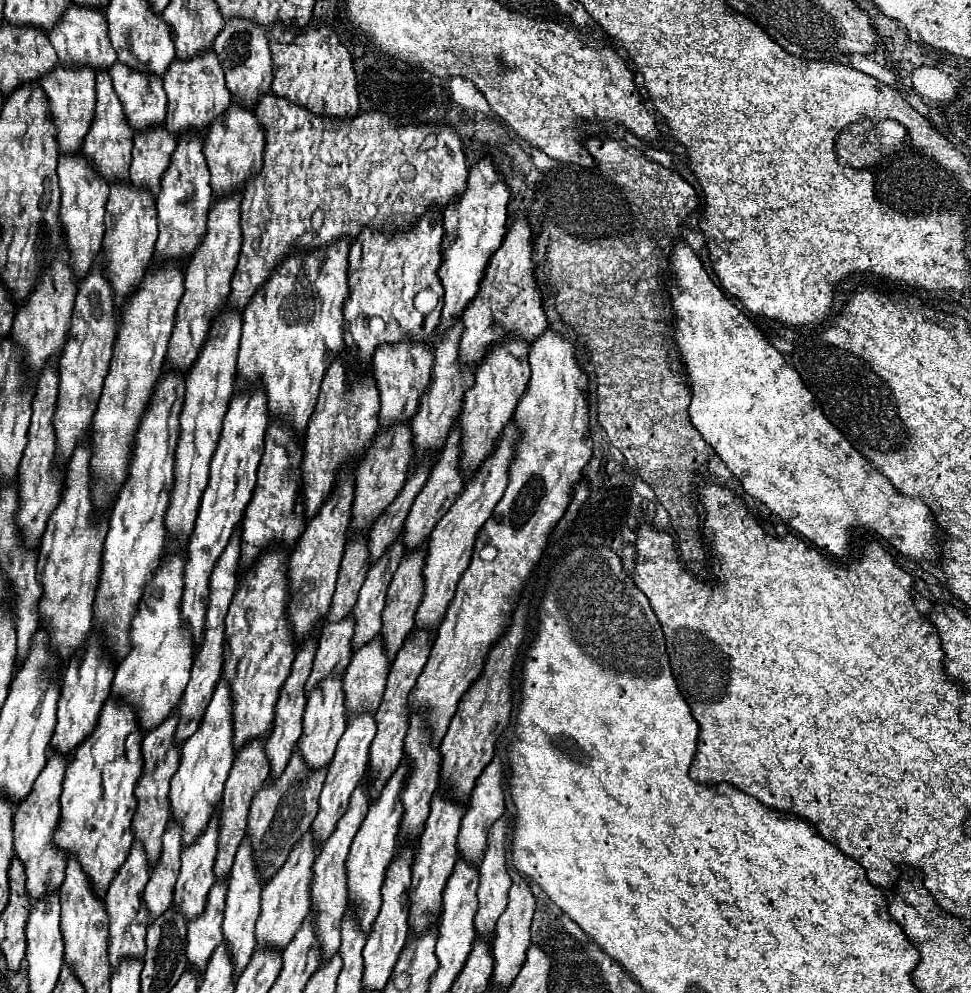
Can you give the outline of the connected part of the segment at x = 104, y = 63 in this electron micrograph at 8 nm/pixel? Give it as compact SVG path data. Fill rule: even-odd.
M71 1L71 5L61 15L59 23L55 23L53 31L49 33L49 41L53 43L59 61L63 65L91 65L95 71L99 71L99 69L109 69L117 61L117 53L109 43L105 13L97 7L77 5Z

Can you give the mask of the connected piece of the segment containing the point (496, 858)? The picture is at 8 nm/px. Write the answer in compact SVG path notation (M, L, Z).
M501 817L493 823L493 827L489 829L487 835L487 849L485 849L485 857L481 861L479 873L481 873L481 881L479 881L479 889L477 889L477 897L479 897L479 911L475 915L475 929L479 935L483 937L493 937L495 935L495 923L499 919L499 915L505 911L507 907L507 891L511 887L511 877L505 869L505 837L507 837L507 827L509 821L507 817Z

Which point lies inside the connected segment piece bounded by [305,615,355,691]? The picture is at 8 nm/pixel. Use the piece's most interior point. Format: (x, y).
(335, 648)

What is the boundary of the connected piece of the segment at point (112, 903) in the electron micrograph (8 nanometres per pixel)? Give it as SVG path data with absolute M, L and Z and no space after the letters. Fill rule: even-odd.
M137 839L133 843L133 851L129 851L129 859L117 871L117 879L109 885L105 895L105 905L109 911L109 961L111 971L115 971L117 963L123 957L143 957L145 955L145 931L149 923L149 911L145 911L145 903L141 903L141 895L145 891L145 883L149 881L149 859L145 855L143 843Z

